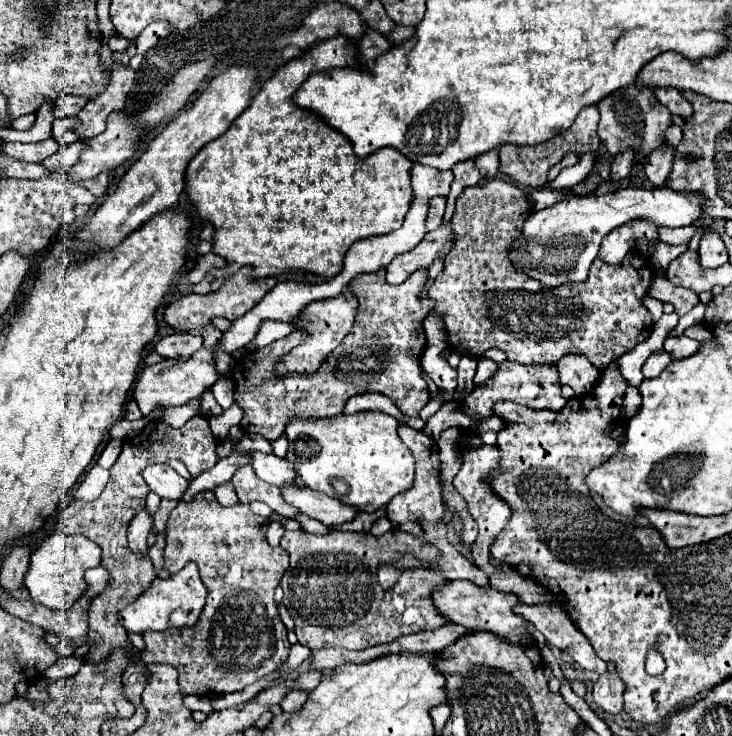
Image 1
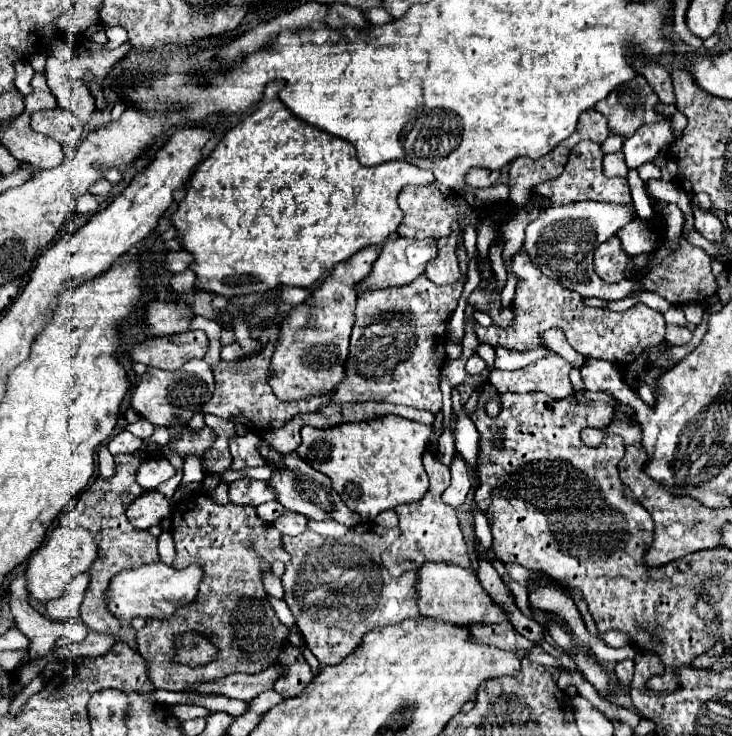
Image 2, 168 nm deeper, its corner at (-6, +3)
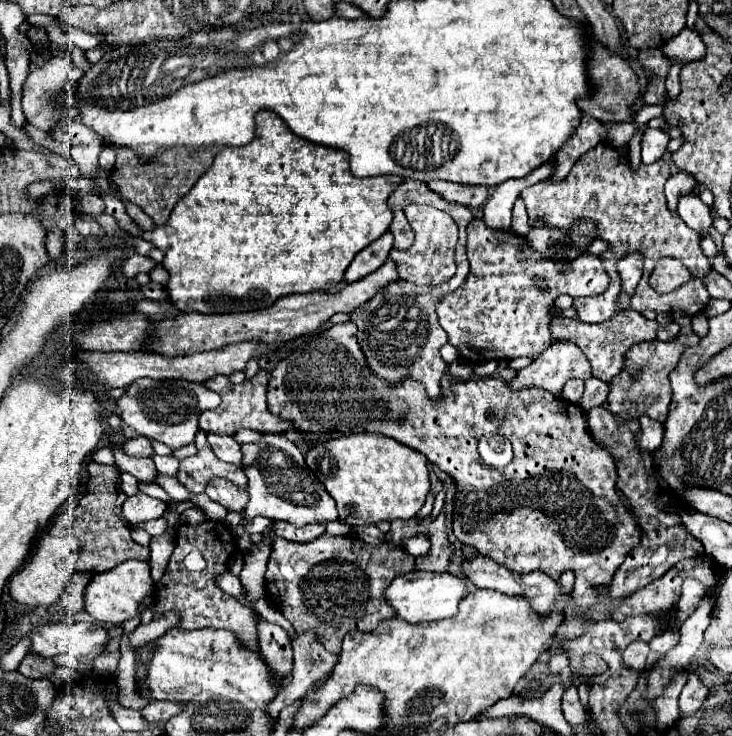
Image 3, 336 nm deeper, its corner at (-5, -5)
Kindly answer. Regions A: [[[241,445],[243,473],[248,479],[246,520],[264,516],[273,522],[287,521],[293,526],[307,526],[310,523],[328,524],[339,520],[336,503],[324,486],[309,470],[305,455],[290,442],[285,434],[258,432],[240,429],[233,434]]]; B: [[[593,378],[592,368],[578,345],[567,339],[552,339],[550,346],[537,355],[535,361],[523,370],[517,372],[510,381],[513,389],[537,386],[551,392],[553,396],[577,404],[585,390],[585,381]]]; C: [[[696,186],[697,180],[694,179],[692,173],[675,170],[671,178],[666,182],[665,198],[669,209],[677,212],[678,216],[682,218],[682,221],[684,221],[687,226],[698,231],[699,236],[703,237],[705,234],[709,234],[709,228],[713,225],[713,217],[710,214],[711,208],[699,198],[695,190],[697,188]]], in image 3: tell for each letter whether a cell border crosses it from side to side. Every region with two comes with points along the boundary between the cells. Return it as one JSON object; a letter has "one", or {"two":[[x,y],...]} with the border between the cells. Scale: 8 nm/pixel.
{"A":{"two":[[265,433],[256,441],[240,444]]},"B":{"two":[[584,381],[576,377],[571,378],[561,388],[560,396]]},"C":{"two":[[695,190],[687,190],[677,197],[676,211]]}}

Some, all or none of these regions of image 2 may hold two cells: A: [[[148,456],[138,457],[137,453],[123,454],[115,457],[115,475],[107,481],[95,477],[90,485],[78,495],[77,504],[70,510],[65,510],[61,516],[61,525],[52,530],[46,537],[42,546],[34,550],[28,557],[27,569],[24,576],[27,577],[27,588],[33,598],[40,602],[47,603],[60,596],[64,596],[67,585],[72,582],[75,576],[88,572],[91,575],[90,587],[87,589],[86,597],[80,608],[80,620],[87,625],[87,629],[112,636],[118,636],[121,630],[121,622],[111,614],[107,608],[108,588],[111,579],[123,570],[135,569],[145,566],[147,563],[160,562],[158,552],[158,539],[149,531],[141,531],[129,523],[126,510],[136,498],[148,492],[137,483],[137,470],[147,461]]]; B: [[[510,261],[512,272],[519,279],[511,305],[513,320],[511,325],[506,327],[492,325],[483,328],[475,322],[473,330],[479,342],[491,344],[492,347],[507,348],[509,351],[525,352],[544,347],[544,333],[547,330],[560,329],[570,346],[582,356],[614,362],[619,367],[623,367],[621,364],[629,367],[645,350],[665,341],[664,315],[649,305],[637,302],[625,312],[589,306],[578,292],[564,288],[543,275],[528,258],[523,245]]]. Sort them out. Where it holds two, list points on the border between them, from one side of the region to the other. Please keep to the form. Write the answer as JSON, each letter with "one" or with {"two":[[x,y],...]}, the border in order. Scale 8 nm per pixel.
{"A":{"two":[[61,525],[82,526],[90,531],[99,553],[92,562],[89,571]]},"B":"one"}

